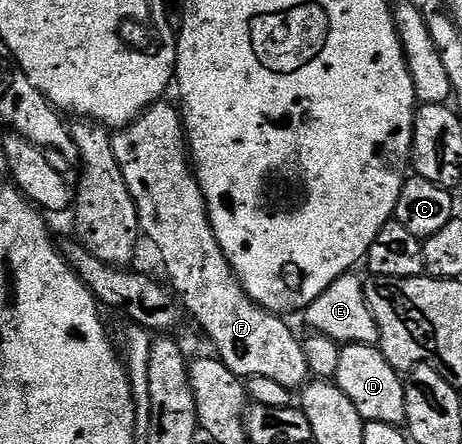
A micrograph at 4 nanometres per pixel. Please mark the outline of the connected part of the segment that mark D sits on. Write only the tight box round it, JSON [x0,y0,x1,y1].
[335,344,407,425]

